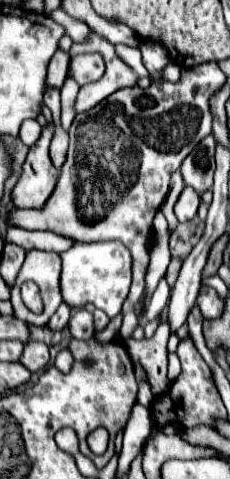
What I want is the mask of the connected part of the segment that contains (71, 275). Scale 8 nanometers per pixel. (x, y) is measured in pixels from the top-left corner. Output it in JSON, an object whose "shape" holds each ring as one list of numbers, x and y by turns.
{"shape":[[120,241,104,243,74,243,68,251,60,253,62,273,60,273,60,293,62,301,72,309,82,309,92,303,96,309,102,309,110,319,114,319,120,309,126,293,130,289,132,257,130,251]]}

